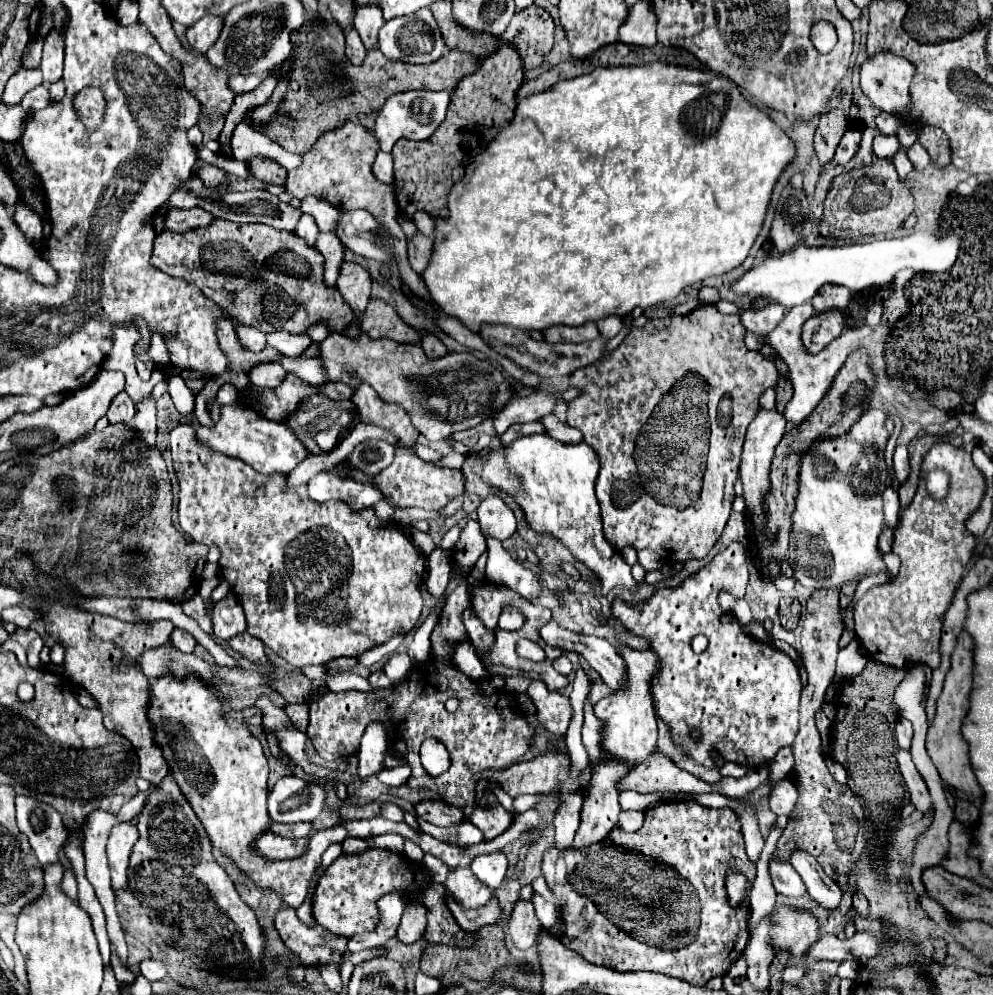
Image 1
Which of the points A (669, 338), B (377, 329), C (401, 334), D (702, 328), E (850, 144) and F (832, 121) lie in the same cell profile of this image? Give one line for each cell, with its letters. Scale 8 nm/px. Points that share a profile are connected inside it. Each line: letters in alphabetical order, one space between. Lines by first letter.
A D
B C
E
F

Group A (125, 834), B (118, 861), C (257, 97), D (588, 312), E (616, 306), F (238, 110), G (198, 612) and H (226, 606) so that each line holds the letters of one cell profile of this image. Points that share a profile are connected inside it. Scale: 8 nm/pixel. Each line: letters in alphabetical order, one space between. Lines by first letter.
A B
C F
D E
G
H

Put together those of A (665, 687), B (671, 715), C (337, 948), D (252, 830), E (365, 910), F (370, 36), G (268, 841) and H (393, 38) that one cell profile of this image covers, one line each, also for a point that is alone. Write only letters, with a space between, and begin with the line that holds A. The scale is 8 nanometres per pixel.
A B
C
D
E
F
G
H

